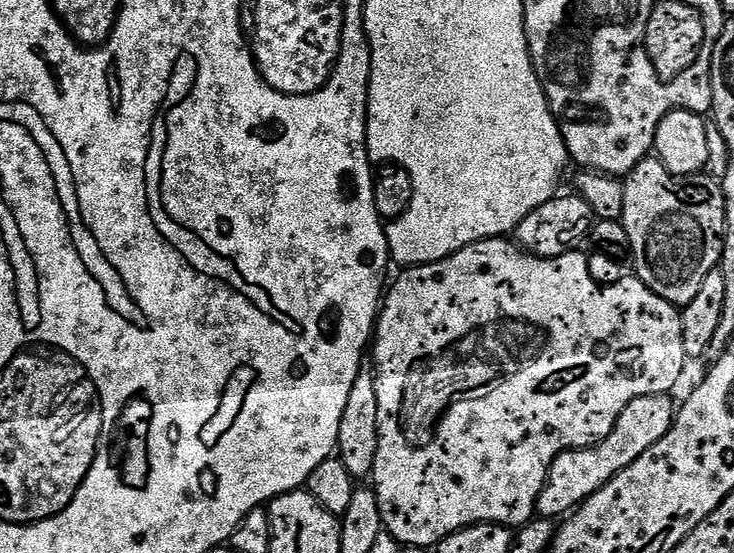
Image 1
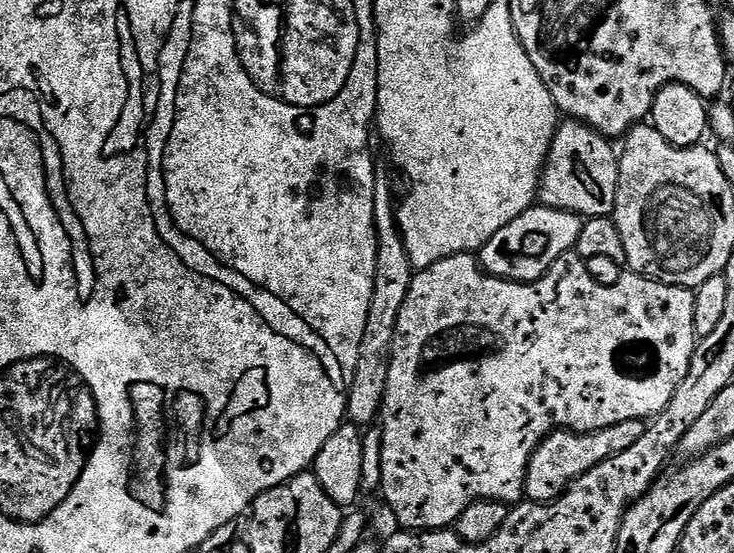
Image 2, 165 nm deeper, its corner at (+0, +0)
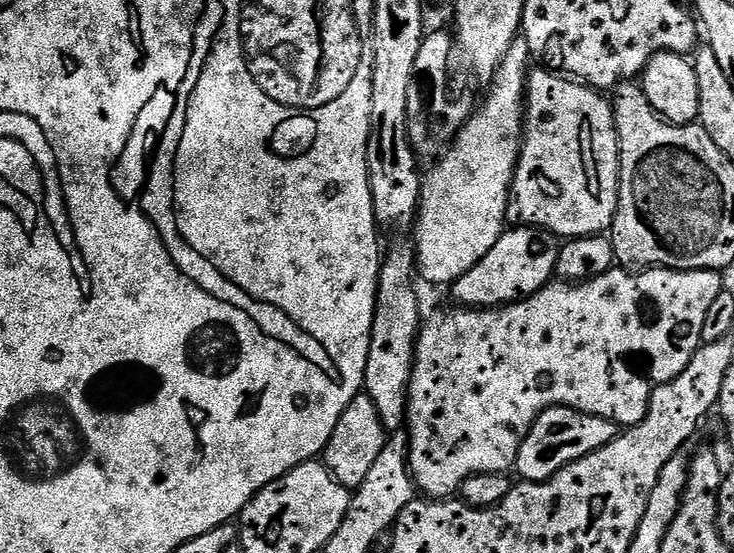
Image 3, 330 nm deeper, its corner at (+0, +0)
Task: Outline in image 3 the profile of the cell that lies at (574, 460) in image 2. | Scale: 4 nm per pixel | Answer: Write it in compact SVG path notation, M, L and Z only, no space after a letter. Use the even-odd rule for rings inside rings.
M547 408L541 416L536 417L528 437L522 442L514 465L515 471L520 471L521 481L540 484L557 476L563 468L570 466L570 462L578 462L578 458L586 458L602 446L614 442L617 434L618 426L613 420L573 408Z

